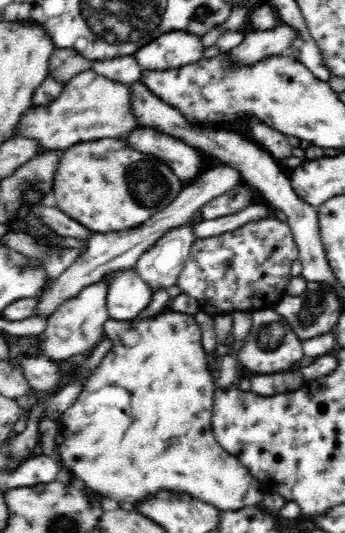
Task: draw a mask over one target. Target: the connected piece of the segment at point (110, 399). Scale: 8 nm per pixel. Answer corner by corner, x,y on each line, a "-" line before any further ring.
171,310
141,320
110,319
104,324
104,335
112,342
110,350
88,376
74,403
57,420
55,455
63,460
73,476
94,492
124,507
146,500
158,490
189,494
220,510
255,507
263,499
262,484
238,458
217,443
213,433
217,377
208,364
195,316

